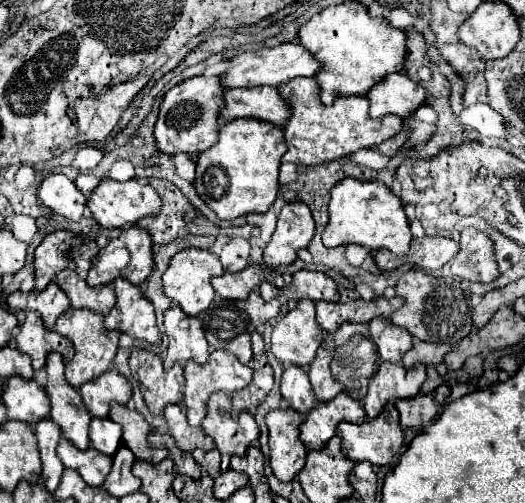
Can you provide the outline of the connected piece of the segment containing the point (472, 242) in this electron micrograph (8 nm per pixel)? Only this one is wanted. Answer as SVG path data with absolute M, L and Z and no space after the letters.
M465 228L459 240L459 254L451 262L451 272L469 282L491 282L499 276L493 256L493 242L475 228Z

